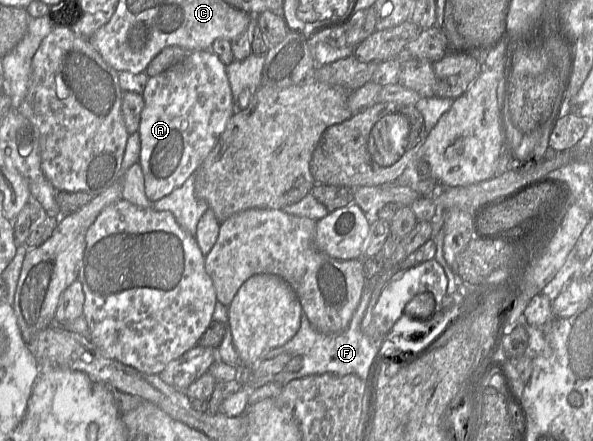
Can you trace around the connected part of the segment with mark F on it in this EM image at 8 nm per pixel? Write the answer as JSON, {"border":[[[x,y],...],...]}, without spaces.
{"border":[[[377,274],[374,275],[363,289],[360,303],[355,310],[348,327],[340,333],[325,334],[317,331],[311,325],[307,316],[303,313],[298,332],[283,346],[271,351],[269,358],[280,353],[288,354],[291,357],[299,356],[302,359],[302,367],[294,372],[291,379],[282,380],[282,386],[288,382],[308,377],[311,375],[334,374],[345,376],[354,374],[363,379],[370,386],[376,380],[376,363],[383,341],[370,340],[361,329],[361,321],[369,309],[371,294],[376,284]]]}

